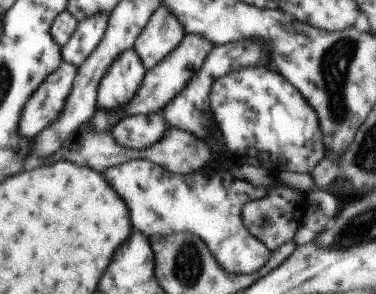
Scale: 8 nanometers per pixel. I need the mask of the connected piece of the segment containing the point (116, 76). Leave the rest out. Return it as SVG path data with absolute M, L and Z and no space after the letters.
M135 50L125 52L112 65L99 86L97 108L117 111L136 98L147 68Z

